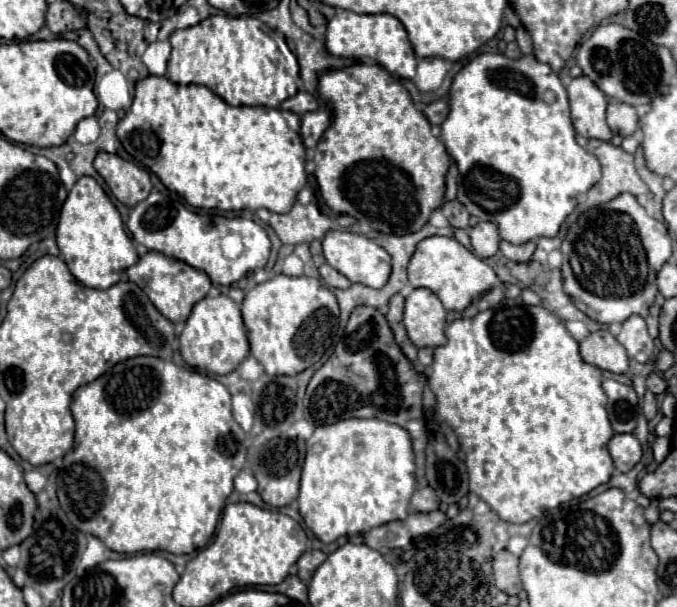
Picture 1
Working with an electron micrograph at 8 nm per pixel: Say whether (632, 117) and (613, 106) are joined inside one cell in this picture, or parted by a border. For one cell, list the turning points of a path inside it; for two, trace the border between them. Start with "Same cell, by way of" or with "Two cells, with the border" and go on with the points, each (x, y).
Same cell, by way of (620, 118)

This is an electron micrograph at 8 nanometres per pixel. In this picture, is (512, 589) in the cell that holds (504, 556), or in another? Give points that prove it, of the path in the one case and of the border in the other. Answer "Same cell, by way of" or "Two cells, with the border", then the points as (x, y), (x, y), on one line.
Same cell, by way of (508, 573)

